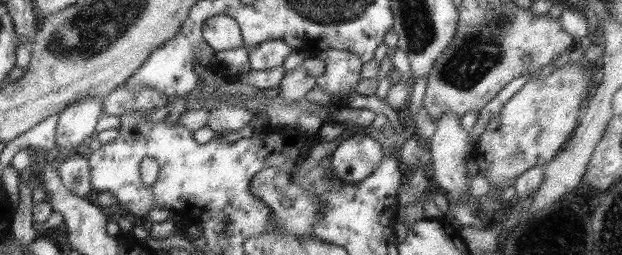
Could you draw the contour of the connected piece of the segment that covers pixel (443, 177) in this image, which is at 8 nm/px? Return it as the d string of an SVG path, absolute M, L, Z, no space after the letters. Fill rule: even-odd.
M449 113L439 117L435 122L435 132L430 138L430 154L432 162L432 178L438 186L441 193L444 193L451 201L458 201L461 193L468 190L468 169L466 169L466 159L472 150L470 146L469 132L466 132L461 126L460 117Z

